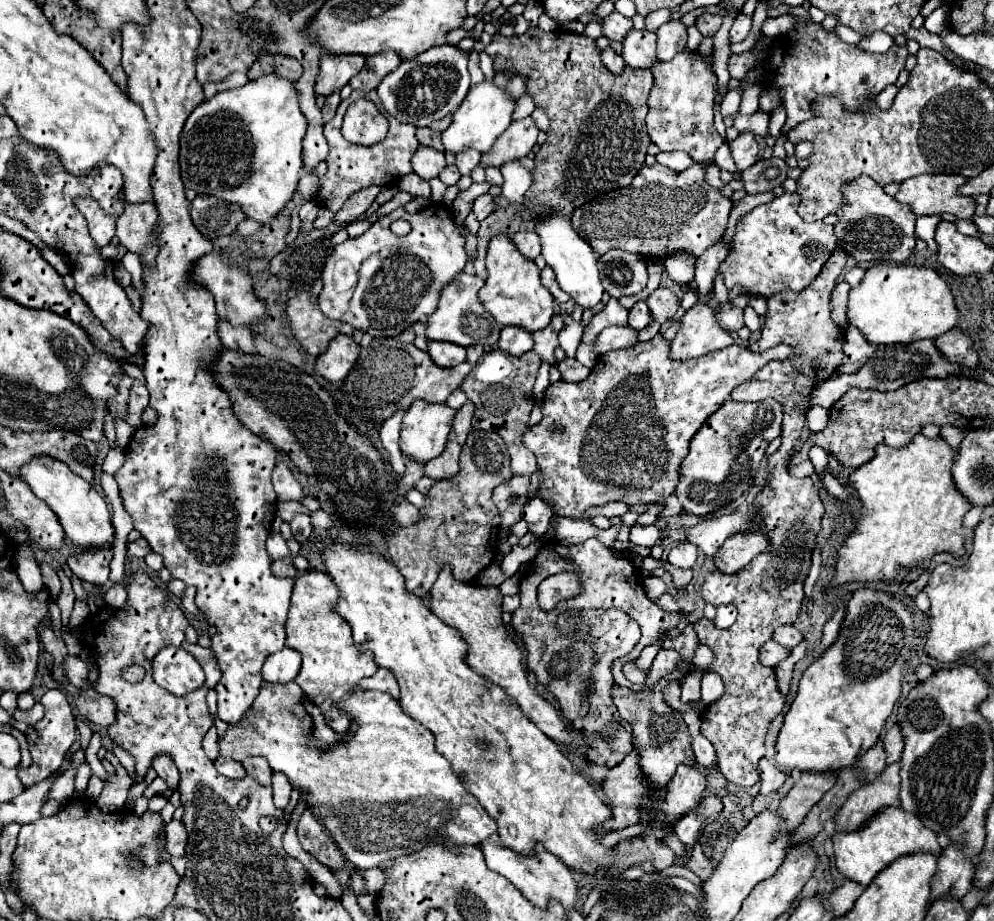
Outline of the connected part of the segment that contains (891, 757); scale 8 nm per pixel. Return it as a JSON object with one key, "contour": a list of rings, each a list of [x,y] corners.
{"contour":[[[896,723],[886,729],[886,733],[884,733],[884,737],[882,737],[882,743],[884,743],[884,751],[886,751],[886,755],[888,755],[888,763],[900,761],[902,747],[904,747],[904,739],[902,739],[900,727],[898,727]]]}

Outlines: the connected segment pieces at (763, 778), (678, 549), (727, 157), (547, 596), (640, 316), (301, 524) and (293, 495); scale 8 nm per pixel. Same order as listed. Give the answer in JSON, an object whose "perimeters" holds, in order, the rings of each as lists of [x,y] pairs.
{"perimeters":[[[[766,757],[760,761],[760,783],[762,783],[760,793],[762,795],[776,791],[784,783],[784,779],[786,779],[786,775],[772,761],[768,761]]],[[[682,541],[670,549],[668,561],[674,567],[692,567],[696,563],[696,557],[698,557],[698,547],[690,541]]],[[[724,143],[718,151],[716,151],[716,157],[714,157],[714,163],[720,167],[720,169],[726,169],[726,171],[732,171],[736,173],[736,163],[732,163],[732,155],[730,155],[730,147]]],[[[570,571],[546,577],[538,587],[538,603],[542,611],[556,609],[558,603],[582,593],[582,577],[570,577]]],[[[638,301],[630,311],[628,311],[628,323],[634,329],[644,329],[650,323],[650,309],[646,301]]],[[[296,515],[292,521],[290,521],[290,527],[292,527],[292,533],[296,537],[302,535],[302,543],[310,537],[312,533],[312,525],[310,525],[310,517],[308,515]]],[[[278,463],[272,475],[272,485],[280,501],[302,501],[304,489],[298,483],[298,479],[292,475],[292,471],[286,467],[286,463]]]]}

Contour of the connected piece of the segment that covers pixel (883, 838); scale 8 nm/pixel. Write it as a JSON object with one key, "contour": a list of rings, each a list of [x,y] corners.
{"contour":[[[892,805],[886,809],[880,809],[880,813],[872,815],[874,819],[868,819],[866,825],[862,825],[856,831],[834,831],[832,835],[832,843],[834,843],[834,857],[836,857],[836,867],[838,871],[856,881],[862,883],[864,887],[870,885],[870,881],[886,867],[890,865],[894,859],[908,855],[908,853],[918,853],[918,851],[930,851],[930,853],[938,853],[940,855],[940,845],[936,841],[936,833],[928,827],[924,827],[924,823],[920,823],[920,819],[912,813],[904,813],[902,807]]]}

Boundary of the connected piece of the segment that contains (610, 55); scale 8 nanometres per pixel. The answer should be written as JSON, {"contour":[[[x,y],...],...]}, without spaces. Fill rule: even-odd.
{"contour":[[[606,49],[602,51],[602,63],[614,73],[614,75],[622,75],[624,73],[624,61],[620,59],[620,55],[614,53],[614,49]]]}

